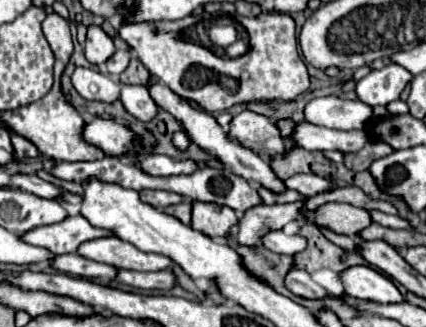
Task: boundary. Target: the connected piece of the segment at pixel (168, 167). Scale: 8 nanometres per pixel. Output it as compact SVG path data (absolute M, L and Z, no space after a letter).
M149 154L139 160L139 168L149 176L177 176L193 174L199 166L195 160L173 160L165 154Z

